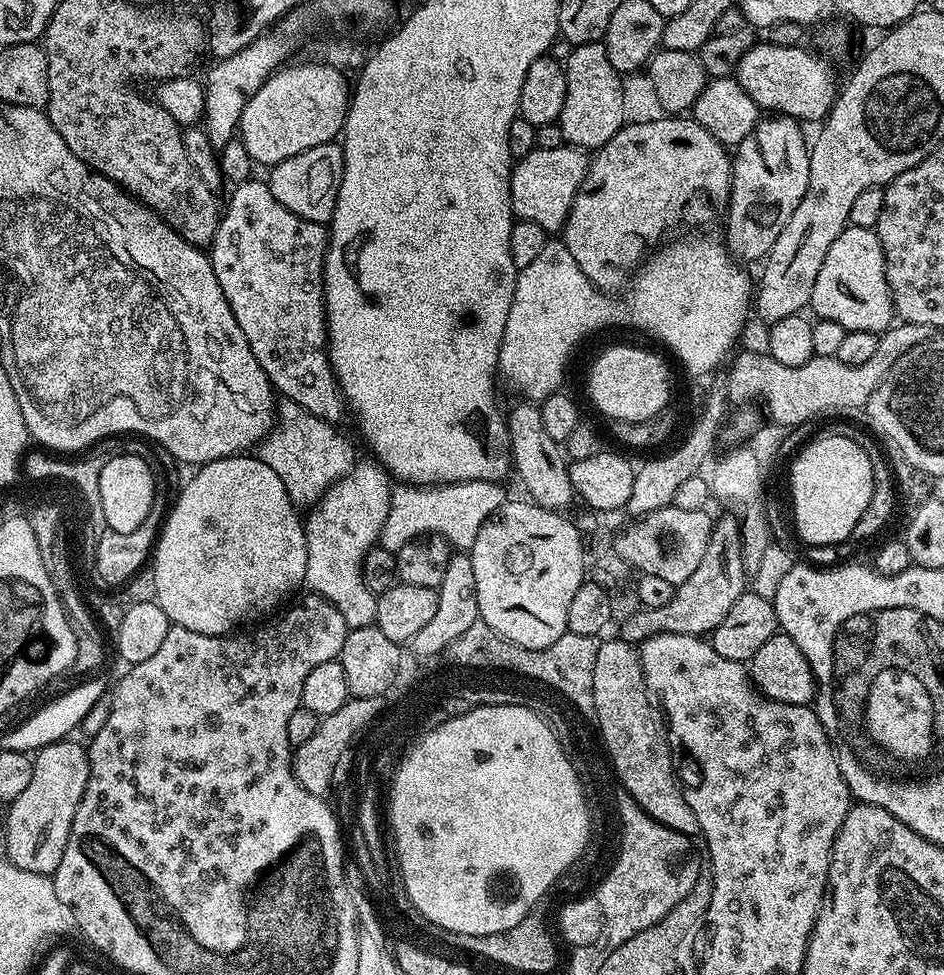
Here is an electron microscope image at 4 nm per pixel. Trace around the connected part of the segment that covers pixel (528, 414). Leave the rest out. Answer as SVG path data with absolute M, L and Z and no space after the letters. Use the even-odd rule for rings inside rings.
M520 402L512 409L507 409L508 435L512 437L512 462L515 475L520 475L524 483L527 499L532 503L553 510L568 510L572 500L577 499L574 486L568 473L569 461L561 441L550 438L546 434L546 426L542 426L542 414L539 407L532 402Z

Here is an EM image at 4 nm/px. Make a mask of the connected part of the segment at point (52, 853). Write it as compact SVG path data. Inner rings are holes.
M65 738L35 753L32 761L32 777L26 785L26 790L18 794L7 805L8 817L4 820L3 855L7 856L14 866L20 870L30 870L30 874L52 876L58 870L58 862L62 862L62 850L66 850L66 842L70 838L70 826L74 822L74 814L78 810L78 802L82 802L82 794L86 790L86 782L90 774L88 765L88 750L75 738Z

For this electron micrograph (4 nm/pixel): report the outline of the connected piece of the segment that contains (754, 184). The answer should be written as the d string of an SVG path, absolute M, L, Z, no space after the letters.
M783 114L775 118L762 118L742 138L742 142L735 145L734 155L732 156L732 189L726 209L728 216L728 240L726 247L737 261L744 260L763 261L767 256L770 246L778 242L778 234L782 234L782 226L790 222L790 214L798 210L798 202L806 194L806 186L810 182L810 151L809 141L804 141L804 132L801 121L792 119L791 116Z

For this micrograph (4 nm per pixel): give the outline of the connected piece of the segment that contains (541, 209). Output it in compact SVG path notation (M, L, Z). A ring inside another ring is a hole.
M565 146L558 150L536 148L530 154L519 157L512 165L510 178L510 202L516 220L538 222L545 232L556 234L563 229L570 206L588 172L590 156L583 148Z

